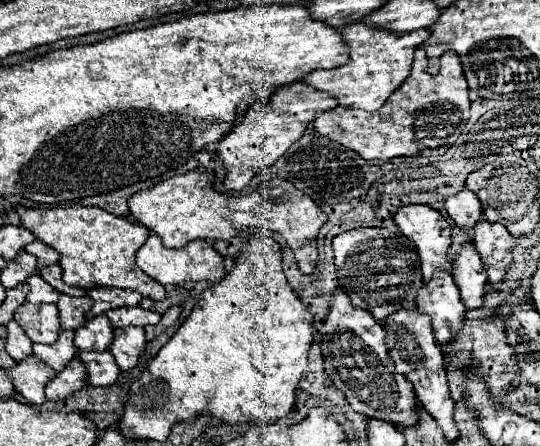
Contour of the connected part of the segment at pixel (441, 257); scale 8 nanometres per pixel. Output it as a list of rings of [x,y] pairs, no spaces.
[[[411,204],[411,206],[403,206],[399,208],[399,212],[393,216],[395,224],[399,226],[399,230],[415,244],[419,258],[421,258],[421,270],[423,270],[423,280],[429,282],[433,272],[437,270],[445,270],[445,272],[453,272],[453,260],[449,256],[449,246],[451,246],[451,226],[449,222],[433,208],[429,206],[419,206],[419,204]]]

